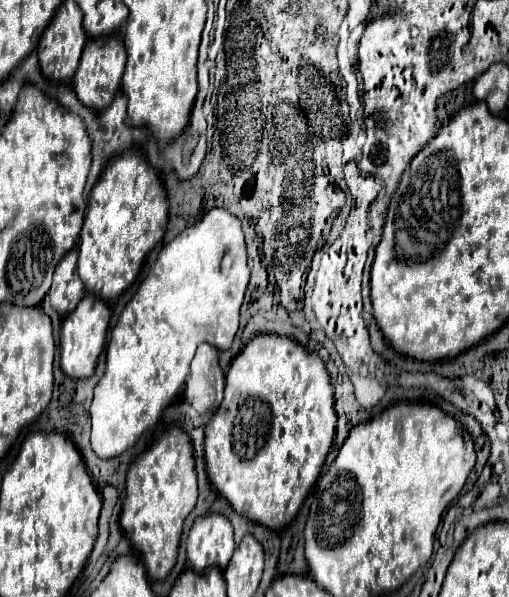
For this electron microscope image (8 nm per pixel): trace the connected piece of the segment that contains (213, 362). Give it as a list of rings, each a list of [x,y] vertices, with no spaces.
[[[202,342],[192,360],[190,376],[184,386],[184,398],[196,412],[216,410],[224,394],[224,372],[218,364],[216,346]]]

